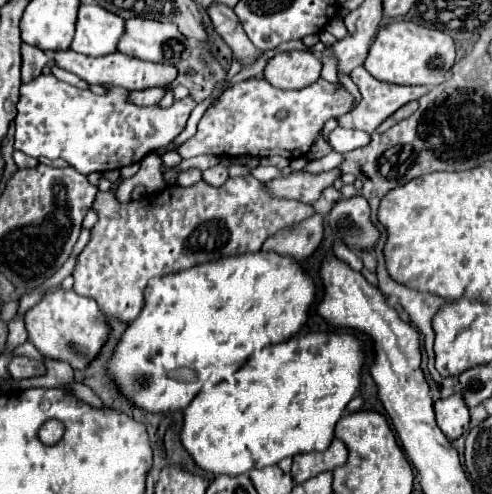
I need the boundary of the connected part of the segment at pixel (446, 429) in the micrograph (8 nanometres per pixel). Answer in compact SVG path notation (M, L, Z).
M460 392L438 400L434 410L436 410L436 422L438 422L440 430L450 440L460 438L468 430L470 414L468 414L468 406L466 406L466 402L464 402Z

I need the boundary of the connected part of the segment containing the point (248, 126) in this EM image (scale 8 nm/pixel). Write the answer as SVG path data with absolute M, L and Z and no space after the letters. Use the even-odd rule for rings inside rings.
M248 78L242 82L232 84L228 90L224 90L218 98L218 102L214 106L210 106L202 120L198 122L198 132L186 140L178 152L182 158L192 158L198 154L214 154L214 156L256 156L256 158L264 158L264 156L284 156L288 160L306 156L310 146L314 144L320 128L324 126L326 120L330 118L338 118L346 112L352 110L352 96L348 94L348 90L344 86L334 86L330 82L326 82L324 78L318 78L314 84L302 88L302 90L280 90L270 86L264 78ZM286 108L288 116L286 120L276 120L276 112Z

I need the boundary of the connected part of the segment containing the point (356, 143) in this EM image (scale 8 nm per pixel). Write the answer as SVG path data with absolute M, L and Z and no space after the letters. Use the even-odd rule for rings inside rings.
M336 126L330 132L328 142L336 152L350 152L354 148L366 146L366 142L370 142L370 134L362 134L360 130L346 130L346 128Z

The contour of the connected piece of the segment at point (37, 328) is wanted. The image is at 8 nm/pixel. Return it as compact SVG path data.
M56 288L52 292L46 292L42 300L26 312L24 324L28 330L28 340L38 348L42 356L64 360L74 370L82 370L84 366L88 366L90 358L100 352L108 338L108 324L102 318L98 304L86 296L76 294L74 290Z

